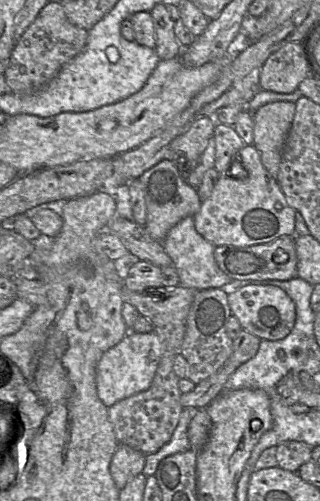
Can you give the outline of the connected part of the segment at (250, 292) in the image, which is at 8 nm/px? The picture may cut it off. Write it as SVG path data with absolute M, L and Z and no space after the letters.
M249 284L229 292L227 297L231 315L238 319L242 329L261 340L281 340L294 327L296 320L295 304L279 287Z

